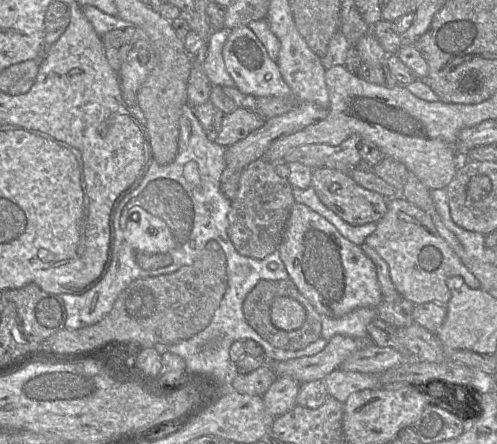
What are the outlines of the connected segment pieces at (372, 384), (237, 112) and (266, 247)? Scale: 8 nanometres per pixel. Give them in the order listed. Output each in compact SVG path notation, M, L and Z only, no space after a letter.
M340 368L327 375L323 382L328 394L342 403L354 392L382 387L377 374L344 371Z
M236 108L233 112L224 114L215 142L223 147L231 146L263 126L265 121L266 119L253 110Z
M261 158L245 167L228 213L227 234L237 252L249 258L264 259L279 250L295 203L293 187L275 172L272 163Z

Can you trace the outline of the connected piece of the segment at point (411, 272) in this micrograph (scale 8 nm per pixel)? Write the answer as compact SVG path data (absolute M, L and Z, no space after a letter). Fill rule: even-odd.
M399 194L387 200L386 214L377 221L375 231L365 243L387 263L391 281L401 297L415 305L427 302L447 305L451 298L447 279L451 276L461 277L471 289L481 288L478 279L439 235L428 214Z

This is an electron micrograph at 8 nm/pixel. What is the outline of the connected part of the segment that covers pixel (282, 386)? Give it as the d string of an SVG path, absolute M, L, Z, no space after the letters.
M291 376L278 377L262 396L266 410L273 417L279 417L292 410L296 405L296 397L300 386Z

